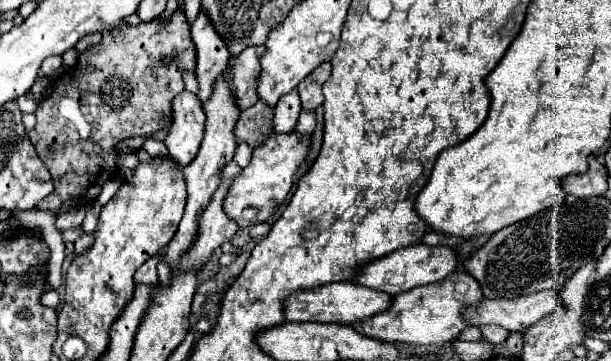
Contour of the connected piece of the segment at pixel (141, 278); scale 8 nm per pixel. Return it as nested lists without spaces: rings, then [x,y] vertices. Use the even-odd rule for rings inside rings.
[[[150,257],[134,275],[134,283],[142,283],[142,285],[154,285],[158,281],[158,273],[156,273],[156,265],[158,265],[158,257]]]

